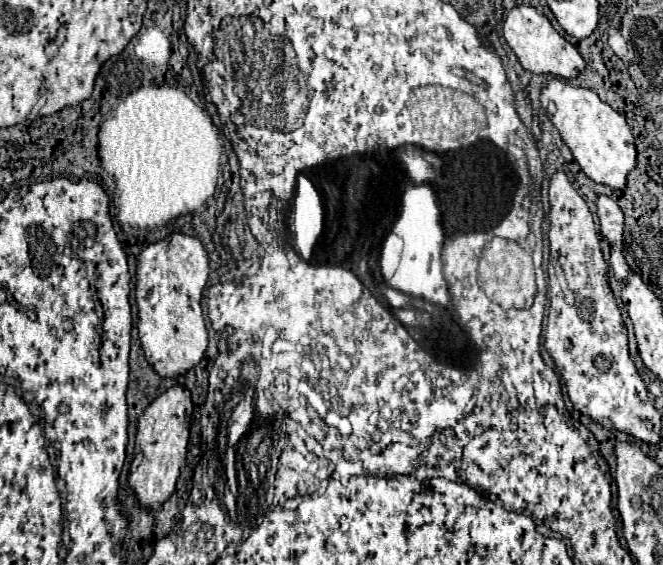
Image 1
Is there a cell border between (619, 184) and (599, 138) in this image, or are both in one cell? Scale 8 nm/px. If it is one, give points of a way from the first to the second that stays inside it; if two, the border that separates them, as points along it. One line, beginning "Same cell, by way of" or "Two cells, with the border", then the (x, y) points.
Same cell, by way of (613, 161)

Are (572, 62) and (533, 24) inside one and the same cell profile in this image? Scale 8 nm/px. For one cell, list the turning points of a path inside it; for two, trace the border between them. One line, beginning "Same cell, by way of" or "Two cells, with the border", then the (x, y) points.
Same cell, by way of (546, 47)

